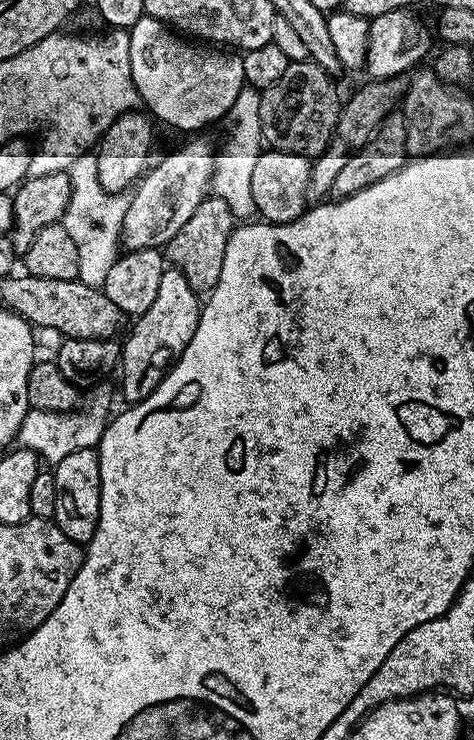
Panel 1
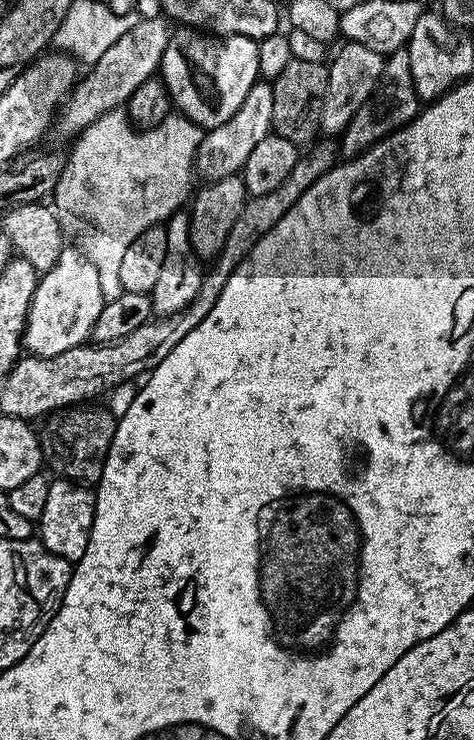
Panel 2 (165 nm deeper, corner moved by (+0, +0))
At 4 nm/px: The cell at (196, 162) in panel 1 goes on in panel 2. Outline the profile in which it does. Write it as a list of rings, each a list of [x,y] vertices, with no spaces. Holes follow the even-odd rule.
[[[258,80],[238,110],[218,127],[209,129],[196,151],[195,173],[212,183],[237,175],[258,142],[271,133],[273,120],[273,88],[269,81]]]

